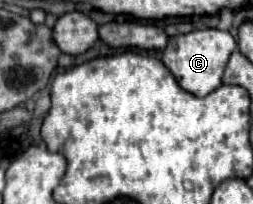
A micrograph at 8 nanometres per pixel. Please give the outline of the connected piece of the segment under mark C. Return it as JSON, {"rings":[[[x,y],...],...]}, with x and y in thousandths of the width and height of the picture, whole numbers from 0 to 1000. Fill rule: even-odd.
{"rings":[[[802,137],[763,147],[747,167],[708,167],[668,186],[660,235],[644,245],[644,314],[676,343],[708,422],[771,471],[818,471],[858,441],[881,402],[881,343],[897,324],[905,275],[937,245],[937,196],[881,147],[858,137]]]}

